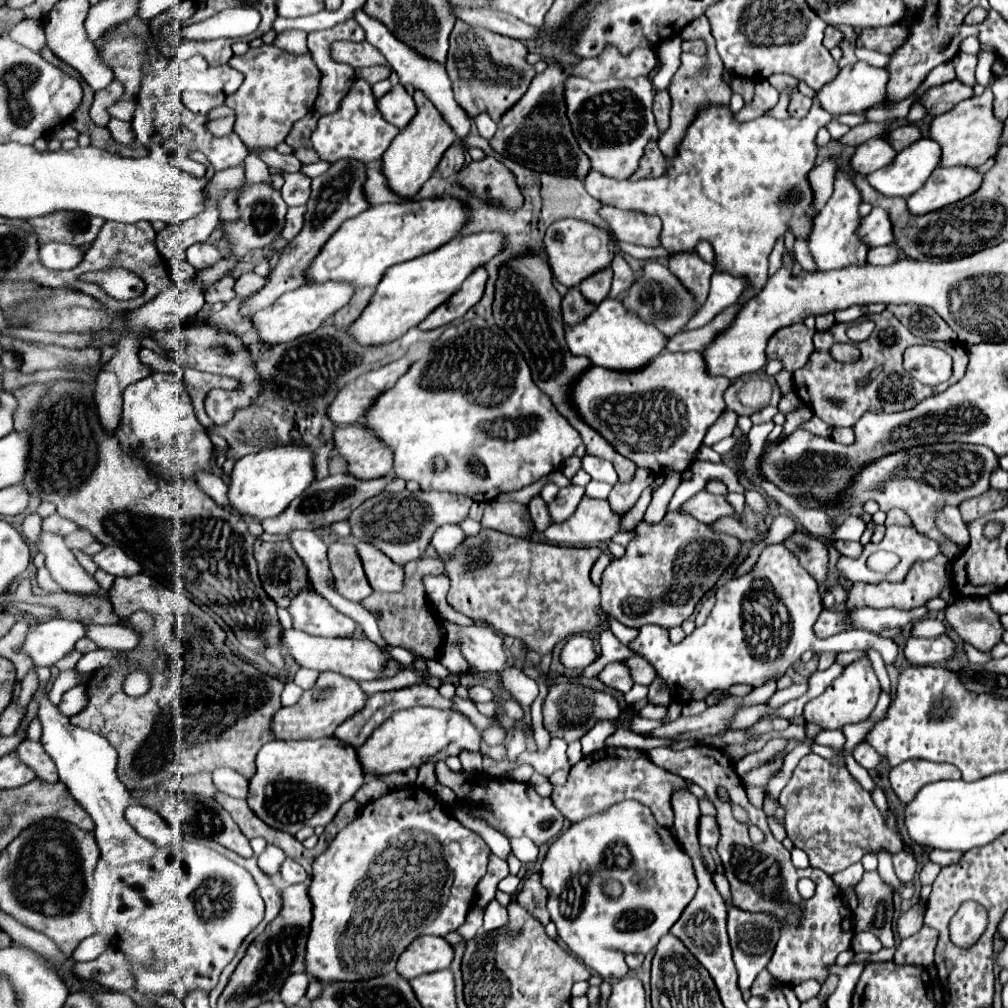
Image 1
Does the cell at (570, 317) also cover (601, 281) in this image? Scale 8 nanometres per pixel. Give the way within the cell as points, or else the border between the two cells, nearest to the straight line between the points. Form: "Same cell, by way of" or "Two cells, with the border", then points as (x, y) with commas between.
Two cells, with the border (578, 287), (580, 289), (580, 292), (582, 293), (582, 296), (584, 296), (584, 298), (586, 298), (586, 300), (590, 302), (590, 304), (597, 305)

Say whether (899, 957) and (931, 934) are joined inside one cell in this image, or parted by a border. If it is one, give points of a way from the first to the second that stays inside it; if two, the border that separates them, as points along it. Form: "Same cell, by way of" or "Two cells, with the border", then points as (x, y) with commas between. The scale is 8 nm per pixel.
Same cell, by way of (906, 948)

